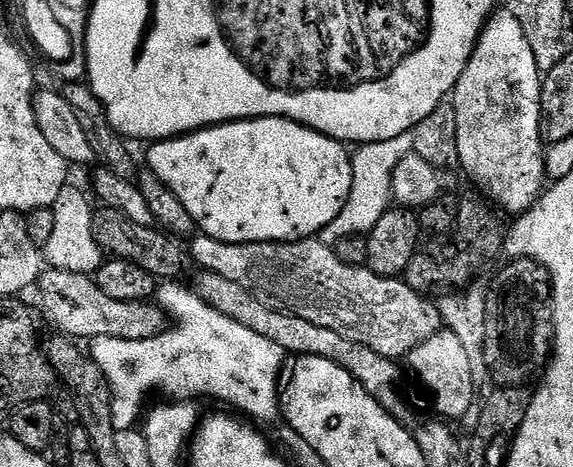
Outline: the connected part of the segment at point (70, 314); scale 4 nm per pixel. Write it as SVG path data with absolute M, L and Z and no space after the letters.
M48 268L41 271L39 288L44 312L60 327L57 329L65 336L79 338L81 341L85 340L84 342L91 342L96 338L145 340L154 338L166 327L164 312L155 303L139 300L118 302L118 298L109 298L108 295L102 294L92 276Z

